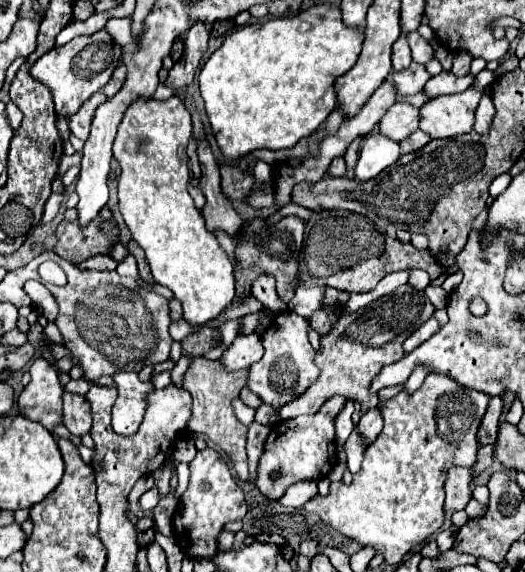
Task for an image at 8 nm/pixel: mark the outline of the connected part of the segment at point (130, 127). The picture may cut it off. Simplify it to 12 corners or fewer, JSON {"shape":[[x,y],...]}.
{"shape":[[135,100],[119,210],[157,284],[201,328],[235,266],[187,192],[191,112]]}

